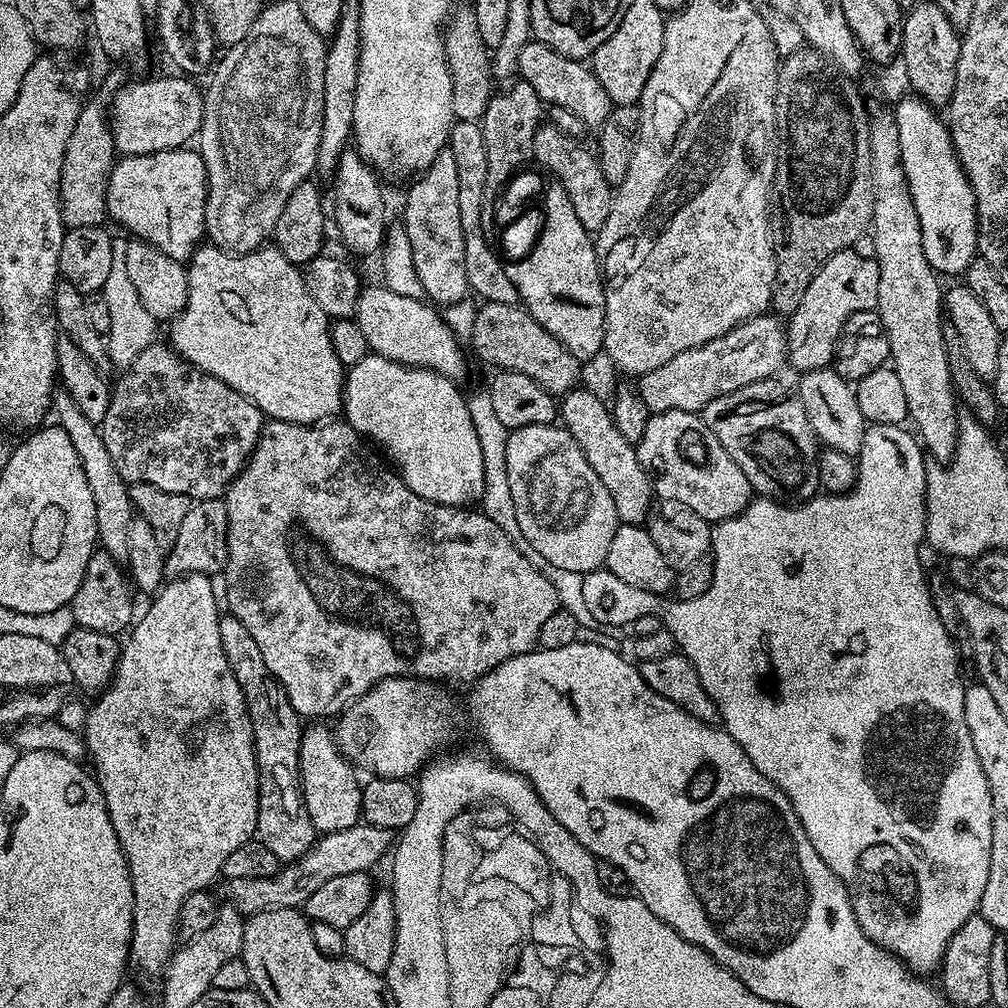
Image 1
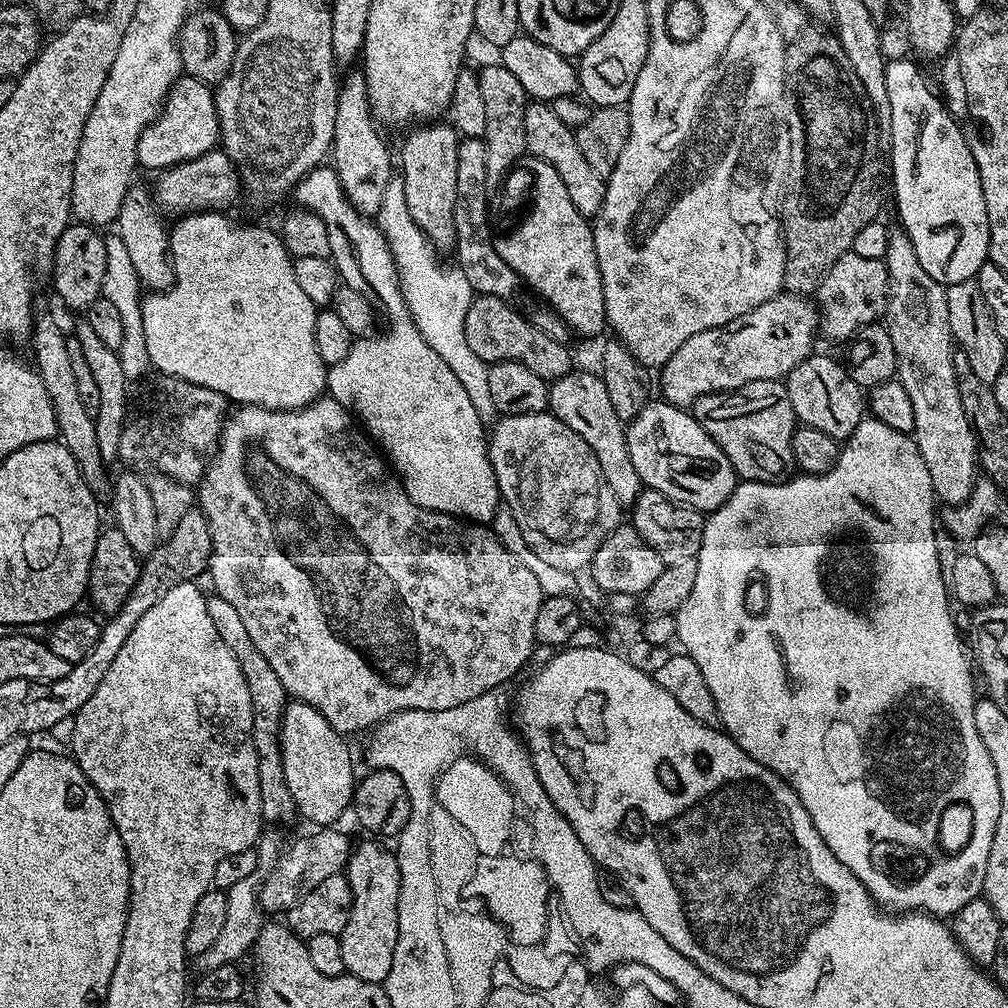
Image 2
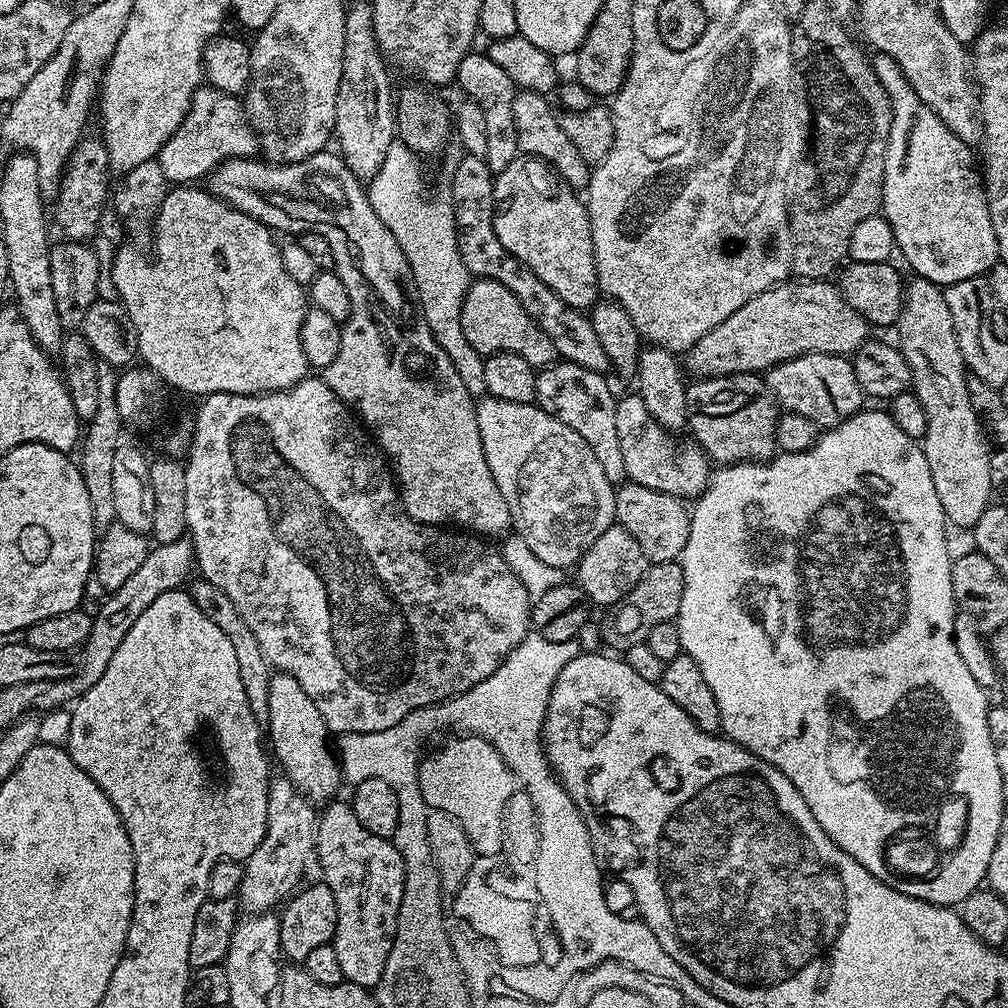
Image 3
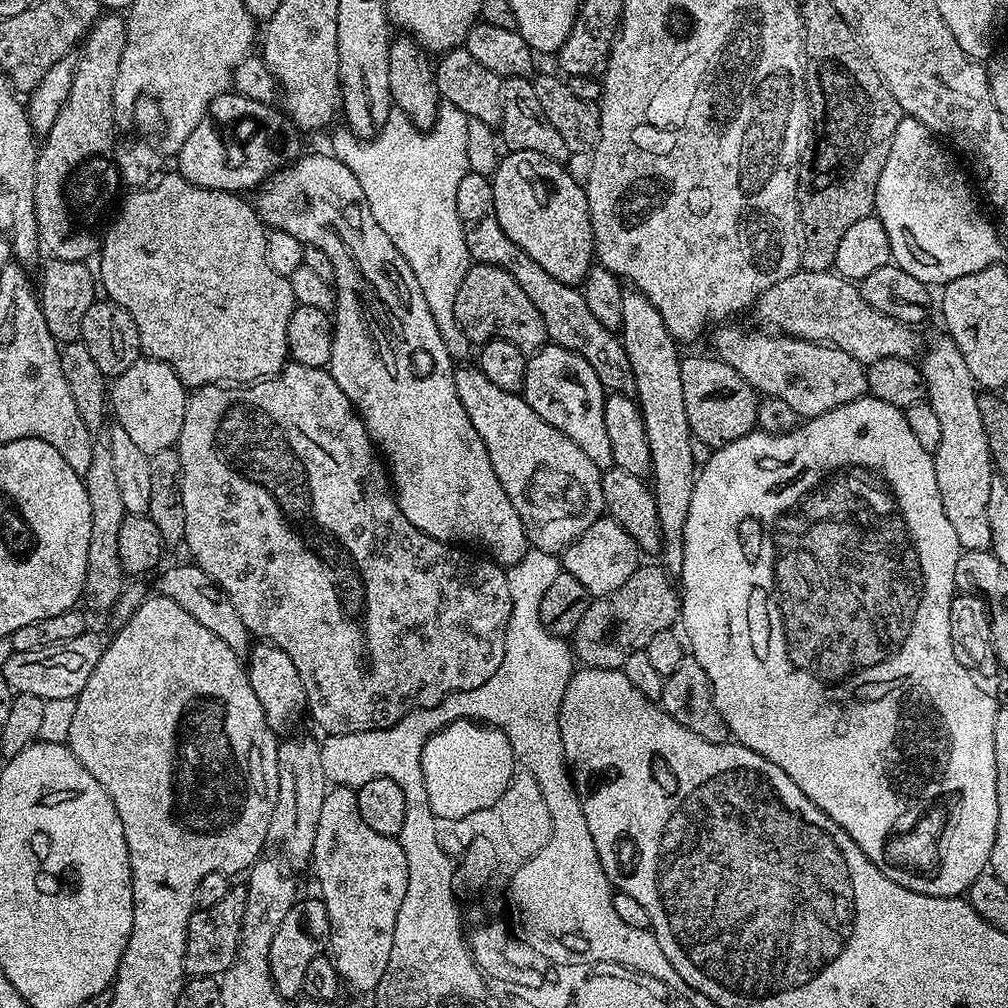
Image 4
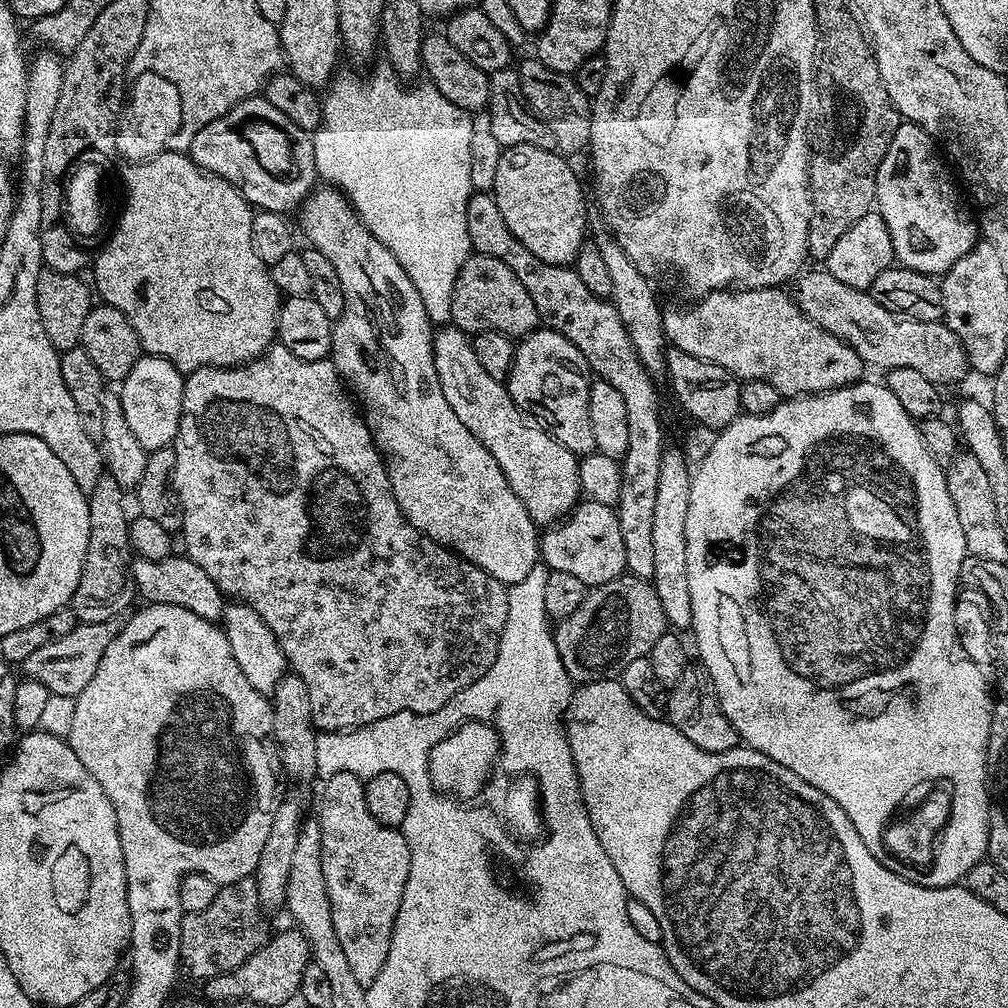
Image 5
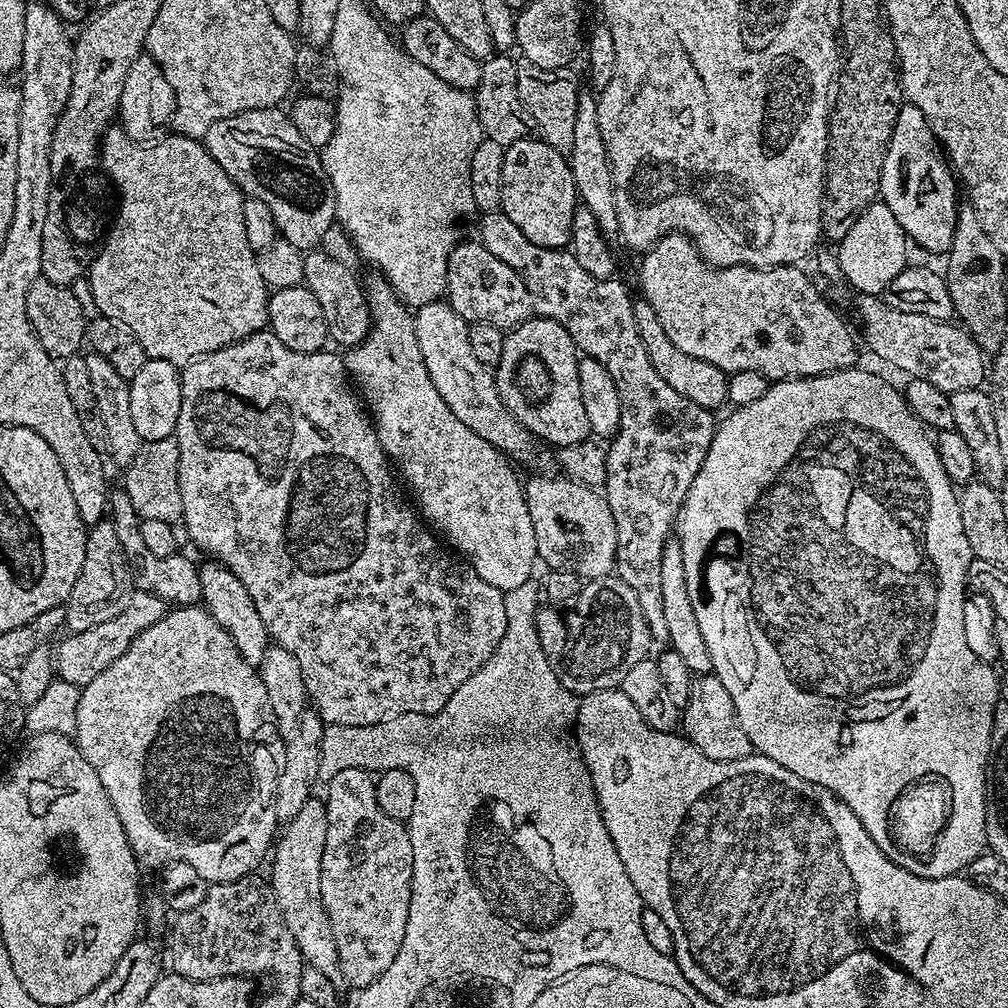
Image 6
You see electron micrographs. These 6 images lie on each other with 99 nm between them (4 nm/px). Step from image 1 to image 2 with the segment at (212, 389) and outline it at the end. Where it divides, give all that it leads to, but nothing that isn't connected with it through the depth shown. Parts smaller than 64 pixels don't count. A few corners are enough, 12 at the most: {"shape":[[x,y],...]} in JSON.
{"shape":[[156,374],[119,459],[199,485],[230,402]]}

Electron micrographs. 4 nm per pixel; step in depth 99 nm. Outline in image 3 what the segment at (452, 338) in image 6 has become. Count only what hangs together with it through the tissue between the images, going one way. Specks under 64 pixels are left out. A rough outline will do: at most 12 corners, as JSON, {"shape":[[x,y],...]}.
{"shape":[[476,400],[515,535],[568,570],[616,519],[578,430]]}

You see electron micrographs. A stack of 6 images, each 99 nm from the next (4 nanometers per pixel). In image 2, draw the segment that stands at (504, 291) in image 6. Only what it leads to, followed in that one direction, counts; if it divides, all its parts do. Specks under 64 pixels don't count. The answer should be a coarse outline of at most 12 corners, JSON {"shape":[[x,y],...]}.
{"shape":[[473,295],[466,343],[488,365],[573,371],[568,344],[502,298]]}

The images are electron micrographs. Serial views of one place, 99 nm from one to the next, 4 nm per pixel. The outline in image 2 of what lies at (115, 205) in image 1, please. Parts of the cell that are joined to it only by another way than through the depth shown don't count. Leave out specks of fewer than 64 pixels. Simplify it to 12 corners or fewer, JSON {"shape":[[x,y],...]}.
{"shape":[[222,150],[166,168],[154,200],[165,213],[228,210],[242,196]]}

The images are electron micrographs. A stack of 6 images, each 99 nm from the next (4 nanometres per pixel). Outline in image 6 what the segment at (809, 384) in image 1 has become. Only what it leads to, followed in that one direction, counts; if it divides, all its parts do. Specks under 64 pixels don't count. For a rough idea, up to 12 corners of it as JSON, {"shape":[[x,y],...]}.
{"shape":[[679,232],[642,298],[702,362],[770,382],[853,367],[803,267],[713,268]]}

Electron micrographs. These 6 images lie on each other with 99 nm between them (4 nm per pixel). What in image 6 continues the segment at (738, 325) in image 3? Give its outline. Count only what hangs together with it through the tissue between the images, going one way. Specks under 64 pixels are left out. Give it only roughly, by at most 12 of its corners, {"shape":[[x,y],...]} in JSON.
{"shape":[[861,295],[869,350],[949,394],[985,383],[959,323]]}

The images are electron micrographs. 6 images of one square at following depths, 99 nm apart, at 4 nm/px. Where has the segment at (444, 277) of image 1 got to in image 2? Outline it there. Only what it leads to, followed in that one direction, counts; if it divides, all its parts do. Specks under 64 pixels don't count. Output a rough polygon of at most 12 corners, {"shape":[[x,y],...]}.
{"shape":[[447,122],[398,152],[406,210],[438,250],[455,249],[461,137]]}

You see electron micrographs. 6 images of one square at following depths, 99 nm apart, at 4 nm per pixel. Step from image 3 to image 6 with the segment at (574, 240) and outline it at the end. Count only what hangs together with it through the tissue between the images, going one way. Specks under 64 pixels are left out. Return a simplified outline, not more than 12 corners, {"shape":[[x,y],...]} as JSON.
{"shape":[[504,150],[500,208],[534,246],[567,249],[578,207],[567,155]]}

